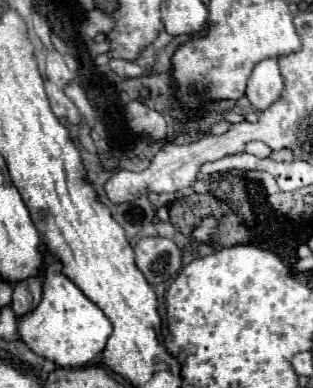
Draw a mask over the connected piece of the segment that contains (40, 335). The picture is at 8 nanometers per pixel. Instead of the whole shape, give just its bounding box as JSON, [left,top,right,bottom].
[16,260,112,368]

